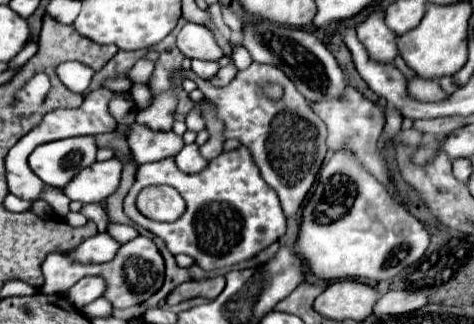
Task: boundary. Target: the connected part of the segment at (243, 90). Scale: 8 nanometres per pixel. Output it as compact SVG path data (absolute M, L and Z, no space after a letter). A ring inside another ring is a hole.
M252 62L250 68L236 74L236 78L224 86L214 88L206 80L200 80L191 69L180 72L180 79L192 79L197 87L206 92L206 98L216 104L216 116L224 122L224 138L236 138L246 148L250 148L256 166L260 168L262 178L276 190L280 204L286 216L296 216L302 200L312 188L320 164L326 156L326 126L322 120L310 110L310 104L296 86L270 64ZM264 82L278 82L284 86L284 96L278 102L272 102L262 96L260 86Z

